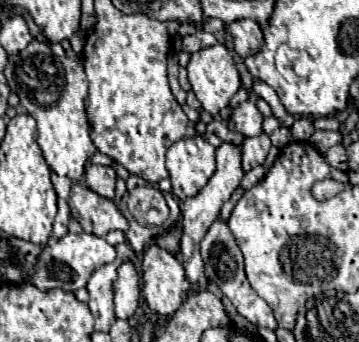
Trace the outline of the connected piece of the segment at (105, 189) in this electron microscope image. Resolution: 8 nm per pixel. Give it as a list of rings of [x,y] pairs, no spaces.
[[[90,164],[86,168],[86,174],[84,174],[84,184],[104,196],[104,198],[114,198],[114,188],[112,188],[112,182],[116,182],[116,172],[114,172],[114,178],[112,178],[112,168],[110,166],[96,166],[96,164]]]

